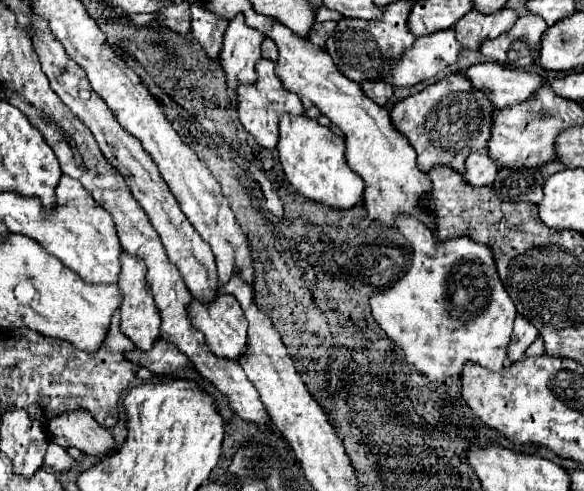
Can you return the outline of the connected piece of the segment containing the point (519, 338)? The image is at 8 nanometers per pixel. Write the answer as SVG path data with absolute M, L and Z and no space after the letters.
M516 315L514 321L514 331L512 331L512 341L508 345L508 357L512 361L518 361L524 357L524 351L530 343L534 343L534 339L538 337L538 331L532 323L528 323L522 315Z

